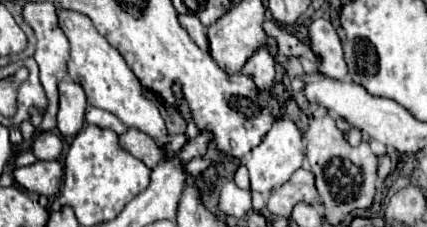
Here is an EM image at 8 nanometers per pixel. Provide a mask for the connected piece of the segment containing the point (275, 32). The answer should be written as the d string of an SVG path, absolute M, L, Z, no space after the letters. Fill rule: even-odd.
M267 19L263 23L263 31L277 41L277 57L275 57L275 61L279 65L283 65L283 61L287 61L287 57L307 57L307 59L311 59L315 63L313 51L307 45L303 45L293 33L289 33L281 25L277 25L273 19Z

